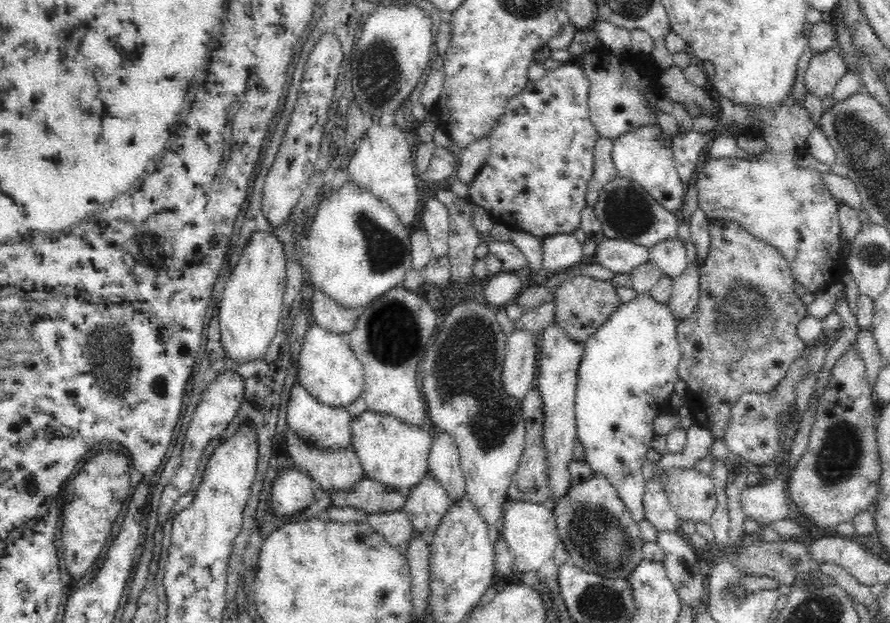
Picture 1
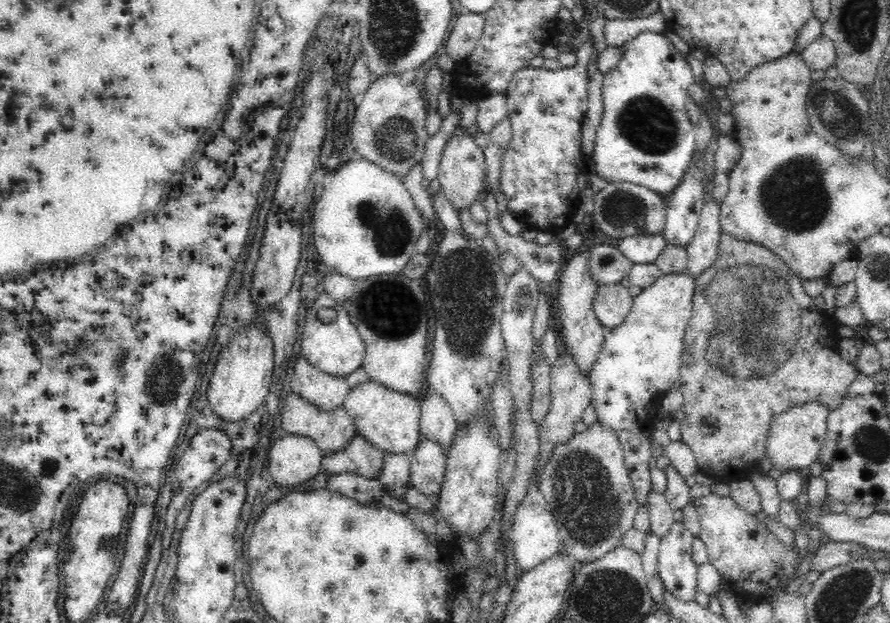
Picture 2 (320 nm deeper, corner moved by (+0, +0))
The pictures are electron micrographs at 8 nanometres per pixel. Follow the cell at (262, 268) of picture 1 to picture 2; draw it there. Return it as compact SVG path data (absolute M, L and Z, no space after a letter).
M256 322L252 328L234 334L232 340L220 352L207 390L210 408L220 421L237 423L245 421L256 412L271 390L274 370L274 352L271 337L264 334L264 326Z

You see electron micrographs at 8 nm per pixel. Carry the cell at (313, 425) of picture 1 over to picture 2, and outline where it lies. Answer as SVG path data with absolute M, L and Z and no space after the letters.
M303 355L294 359L290 370L292 373L290 390L307 402L313 402L319 410L334 410L342 406L351 390L346 376L322 372L314 365L310 365Z

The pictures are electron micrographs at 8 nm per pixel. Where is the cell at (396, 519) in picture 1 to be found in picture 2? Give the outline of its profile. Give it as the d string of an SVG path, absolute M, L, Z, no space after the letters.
M384 451L383 460L383 470L377 478L389 492L403 497L410 482L409 455Z

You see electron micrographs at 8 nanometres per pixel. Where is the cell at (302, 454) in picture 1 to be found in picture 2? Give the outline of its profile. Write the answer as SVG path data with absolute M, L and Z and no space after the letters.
M288 372L286 376L288 376L286 378L288 382L286 382L286 396L284 396L285 402L284 408L282 408L282 424L284 424L282 433L306 435L318 445L323 455L342 450L350 442L352 436L356 434L356 427L344 405L338 406L334 410L319 410L317 406L313 405L313 402L307 402L290 390L292 373Z

